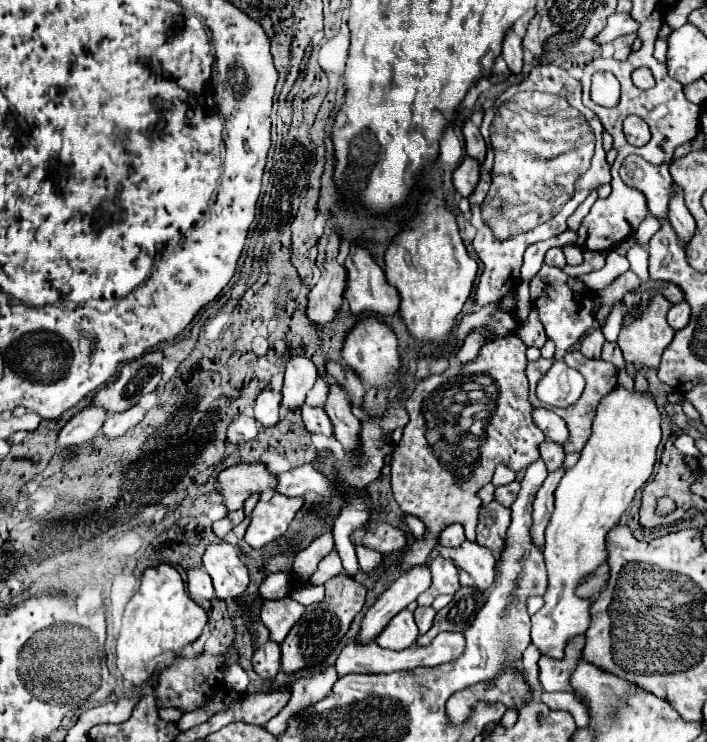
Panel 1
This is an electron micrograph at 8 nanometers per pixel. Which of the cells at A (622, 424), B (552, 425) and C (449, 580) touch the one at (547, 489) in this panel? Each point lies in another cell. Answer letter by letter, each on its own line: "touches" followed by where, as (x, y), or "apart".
A: touches (553, 507)
B: apart
C: apart

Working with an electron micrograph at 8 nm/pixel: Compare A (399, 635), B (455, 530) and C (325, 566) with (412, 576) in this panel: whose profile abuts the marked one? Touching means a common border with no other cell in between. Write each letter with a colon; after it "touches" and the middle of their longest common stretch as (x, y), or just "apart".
A: touches (389, 621)
B: apart
C: apart

